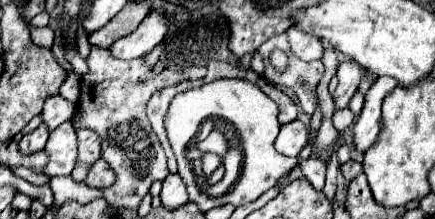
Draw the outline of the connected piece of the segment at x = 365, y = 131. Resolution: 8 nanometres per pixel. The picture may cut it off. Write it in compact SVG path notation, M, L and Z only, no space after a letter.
M379 77L365 93L365 105L363 105L363 111L353 129L353 133L355 133L353 145L359 151L365 151L377 139L379 129L381 129L381 101L395 87L397 87L397 81L393 77Z

